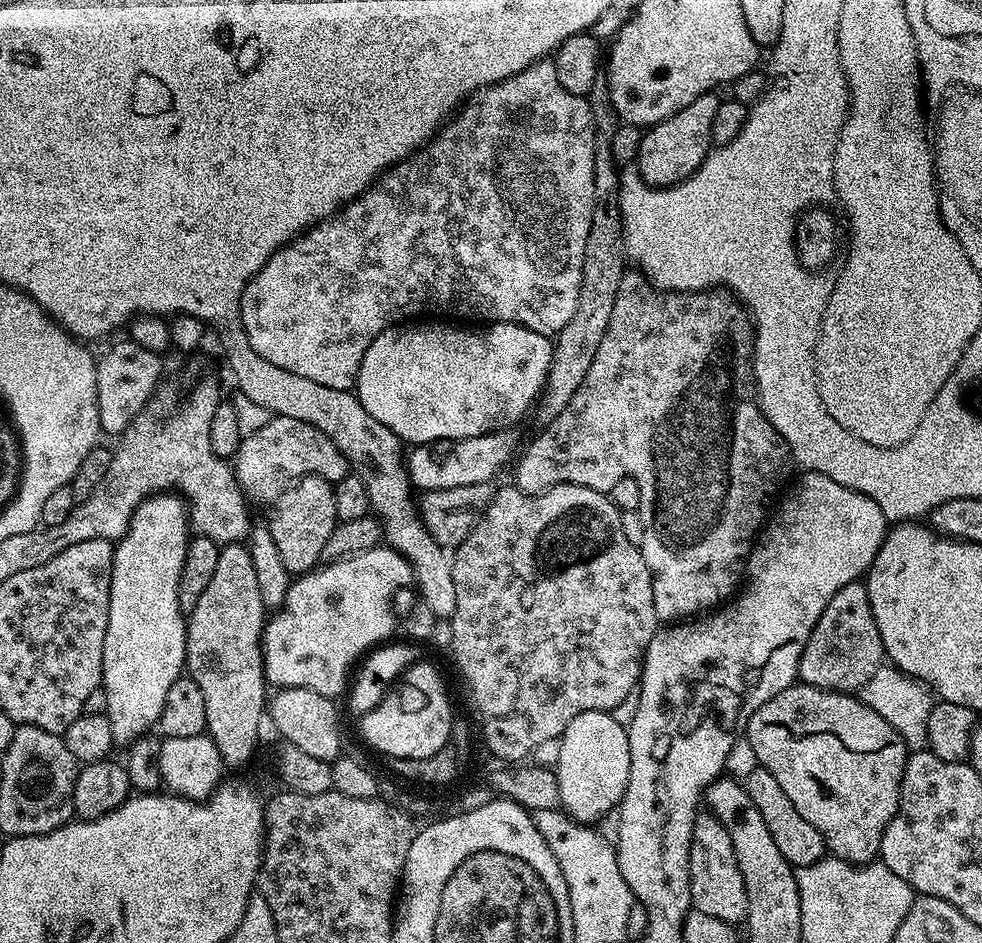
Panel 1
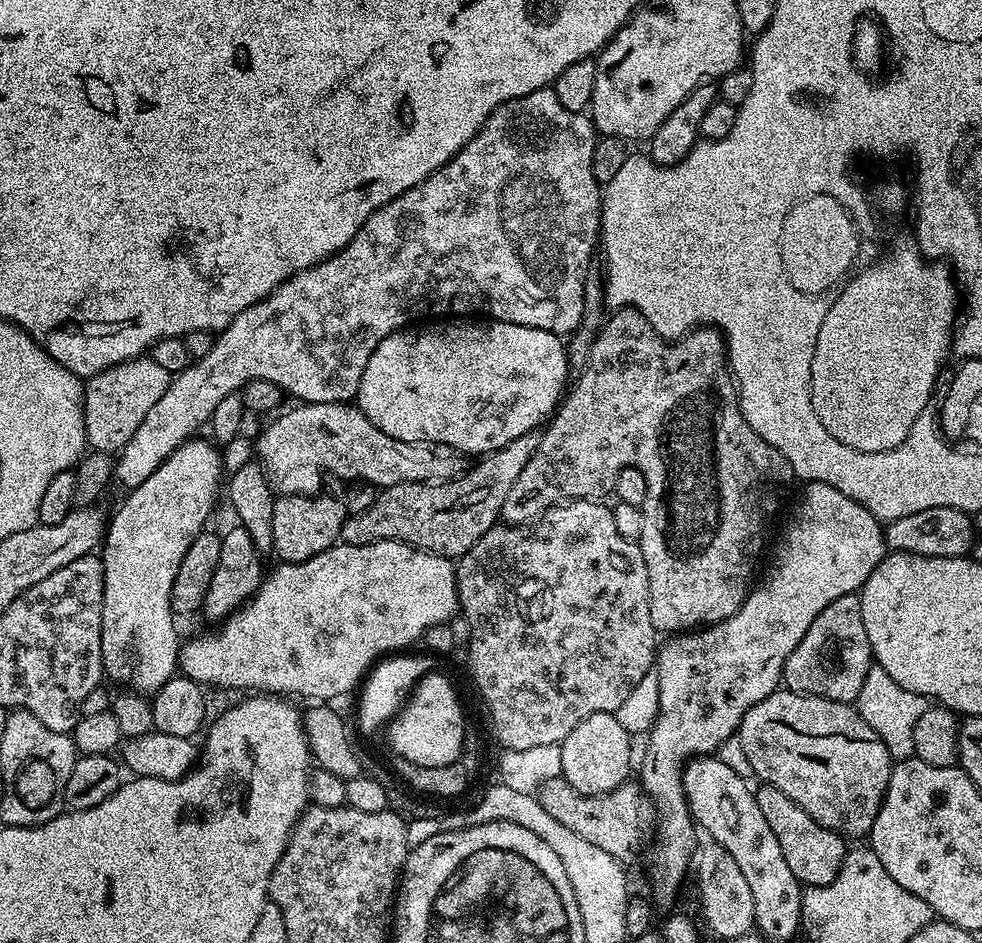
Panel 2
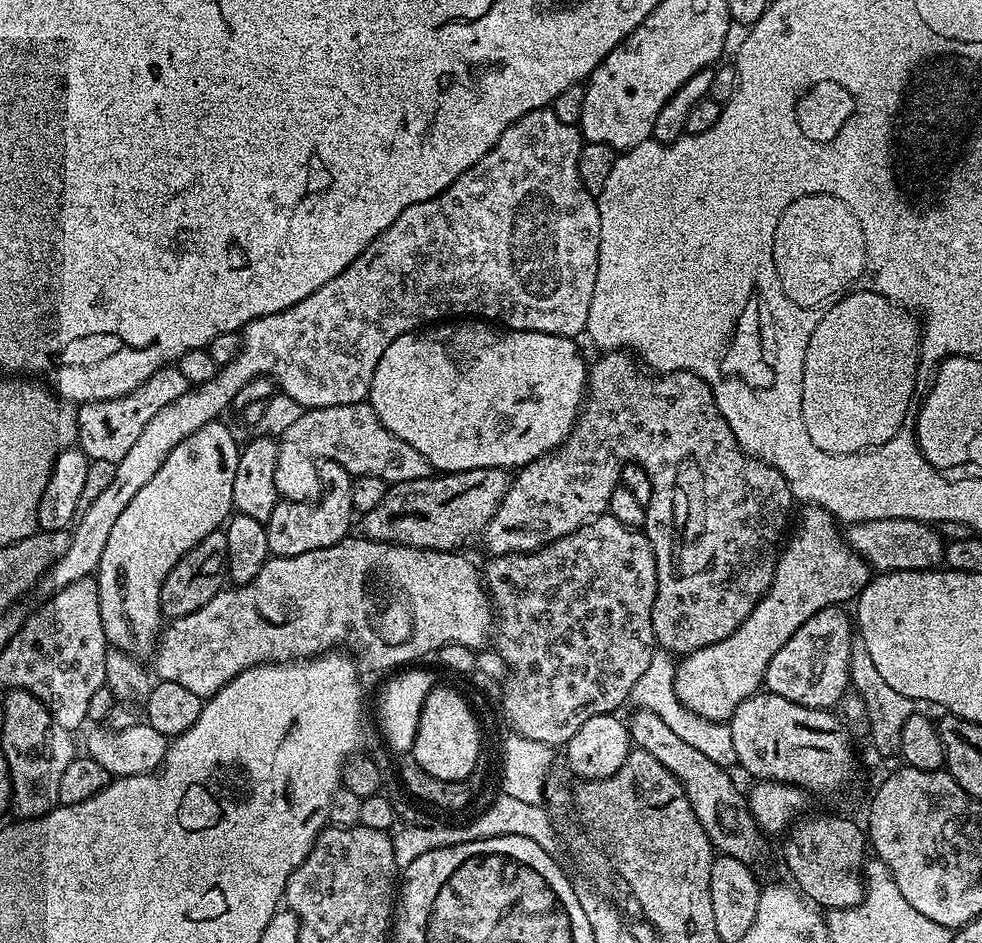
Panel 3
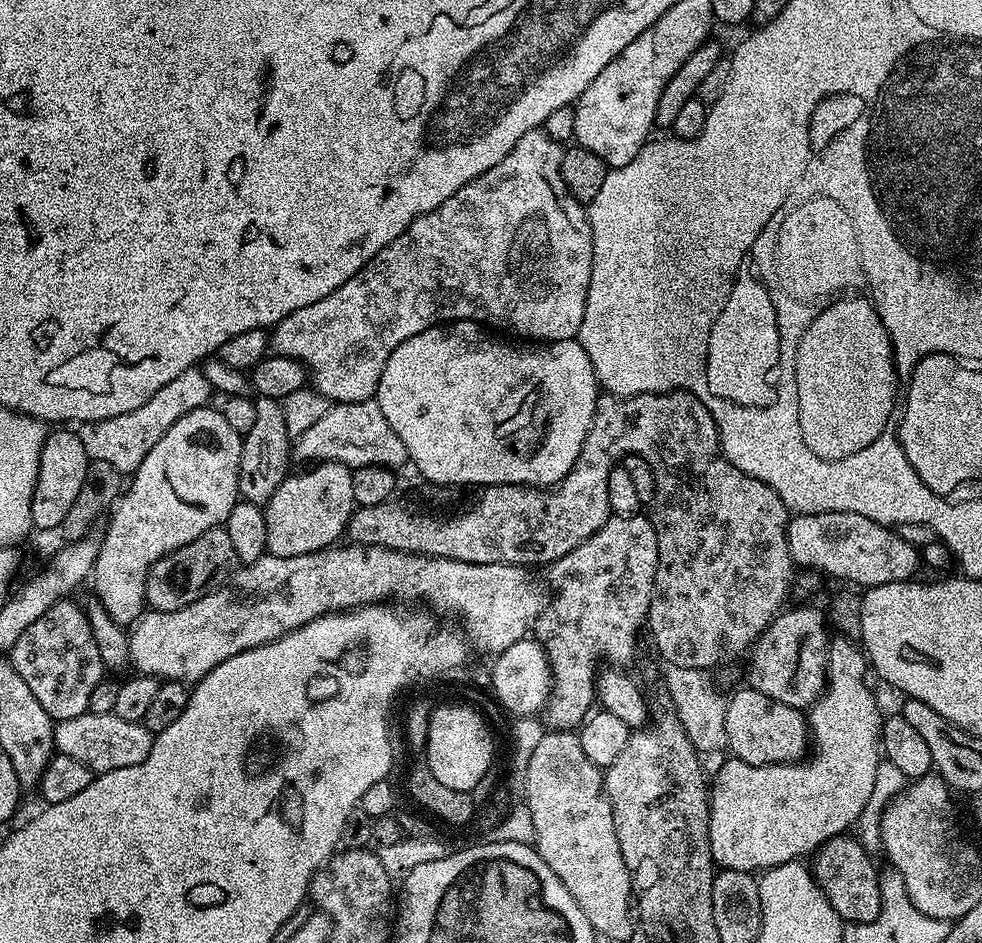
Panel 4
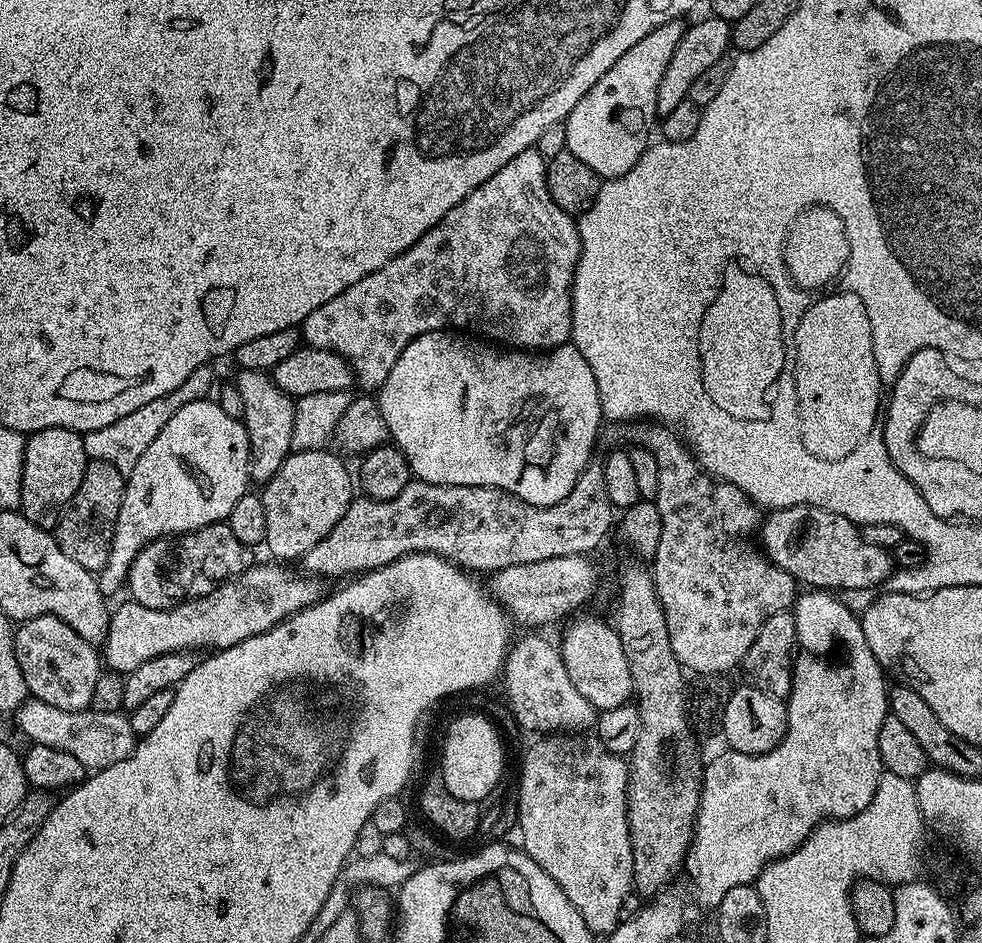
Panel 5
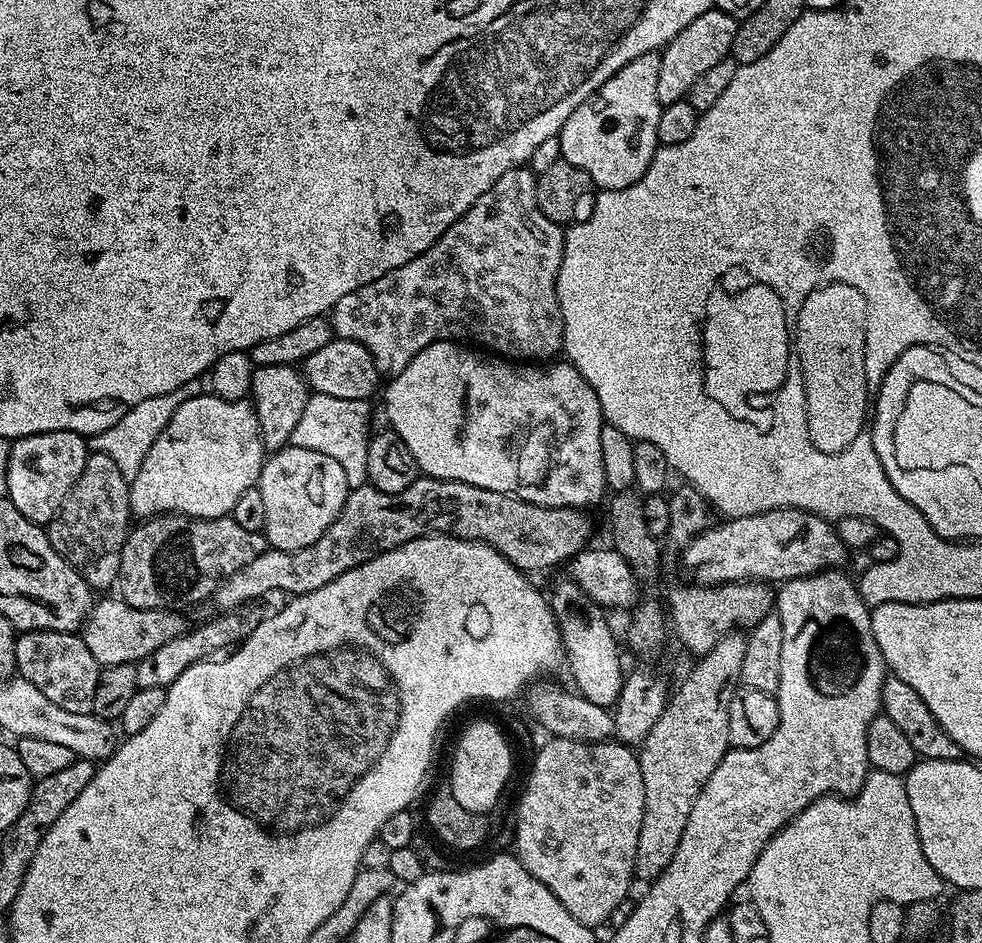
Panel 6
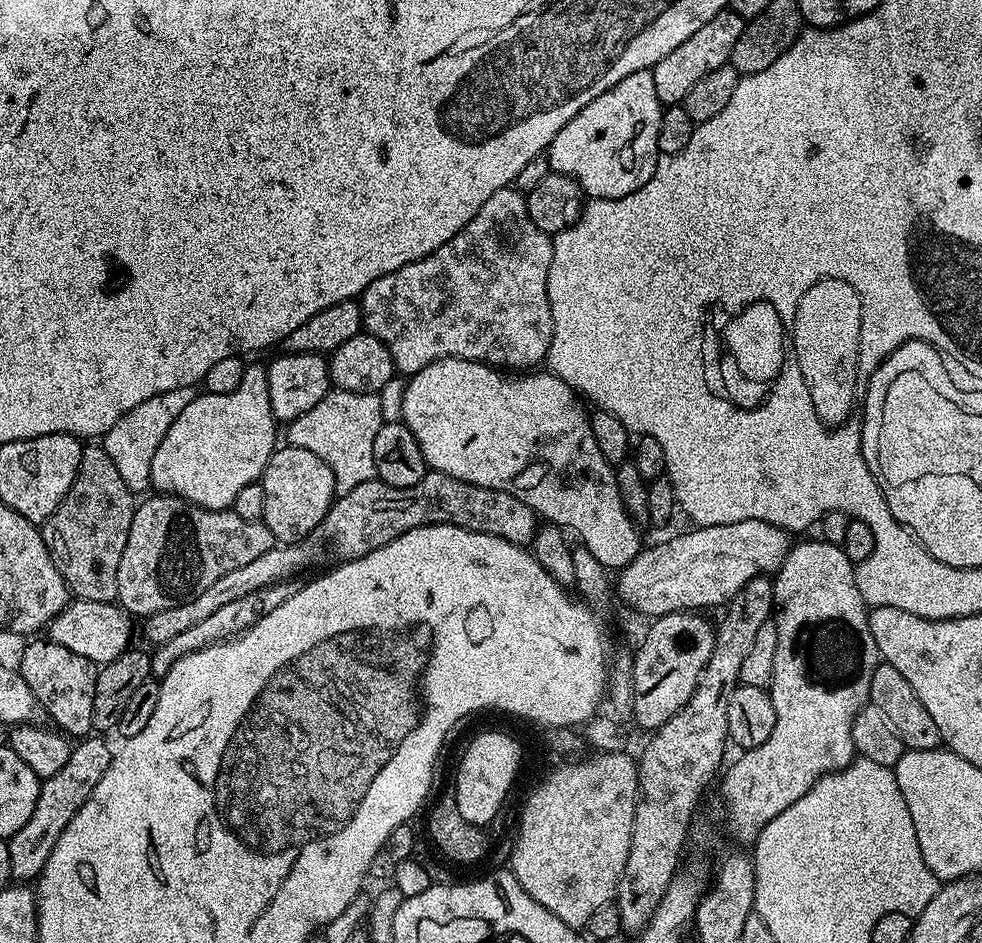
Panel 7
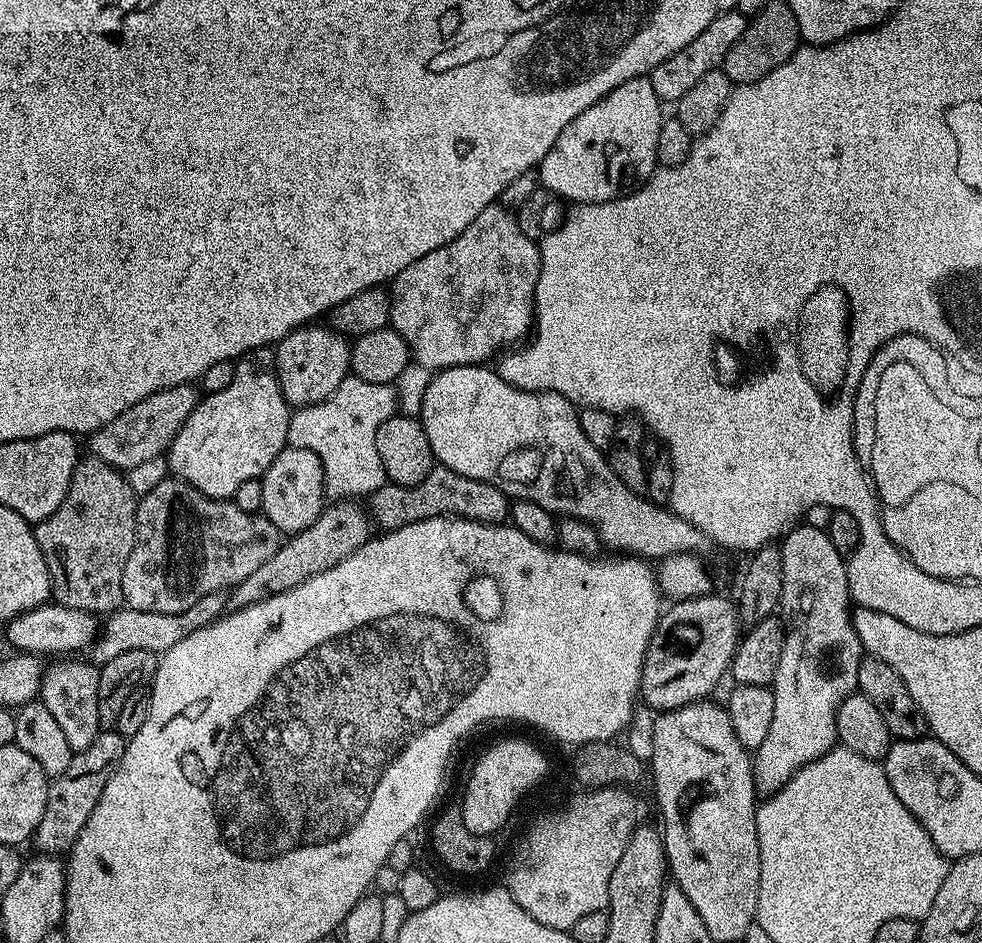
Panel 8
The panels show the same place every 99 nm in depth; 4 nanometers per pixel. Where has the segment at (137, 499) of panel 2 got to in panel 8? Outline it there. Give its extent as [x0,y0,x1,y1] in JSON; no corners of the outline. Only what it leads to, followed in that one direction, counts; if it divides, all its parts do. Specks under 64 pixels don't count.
[166,348,291,500]

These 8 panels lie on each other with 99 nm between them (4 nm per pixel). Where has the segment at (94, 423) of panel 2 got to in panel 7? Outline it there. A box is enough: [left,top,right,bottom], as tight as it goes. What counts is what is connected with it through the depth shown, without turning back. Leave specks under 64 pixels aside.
[102,387,198,494]

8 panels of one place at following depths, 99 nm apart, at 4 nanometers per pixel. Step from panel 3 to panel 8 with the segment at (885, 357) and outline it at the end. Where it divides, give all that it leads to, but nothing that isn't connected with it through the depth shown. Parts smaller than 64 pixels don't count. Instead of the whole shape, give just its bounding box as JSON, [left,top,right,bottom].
[798,288,850,394]

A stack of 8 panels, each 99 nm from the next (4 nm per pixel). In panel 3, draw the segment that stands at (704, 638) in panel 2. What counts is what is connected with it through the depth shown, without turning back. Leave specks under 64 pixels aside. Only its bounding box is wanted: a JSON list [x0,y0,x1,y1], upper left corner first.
[674,506,870,722]

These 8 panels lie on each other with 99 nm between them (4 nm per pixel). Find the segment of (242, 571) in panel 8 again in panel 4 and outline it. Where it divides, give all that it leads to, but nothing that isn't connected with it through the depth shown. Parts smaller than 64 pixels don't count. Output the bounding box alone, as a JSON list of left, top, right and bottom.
[144,526,237,612]

